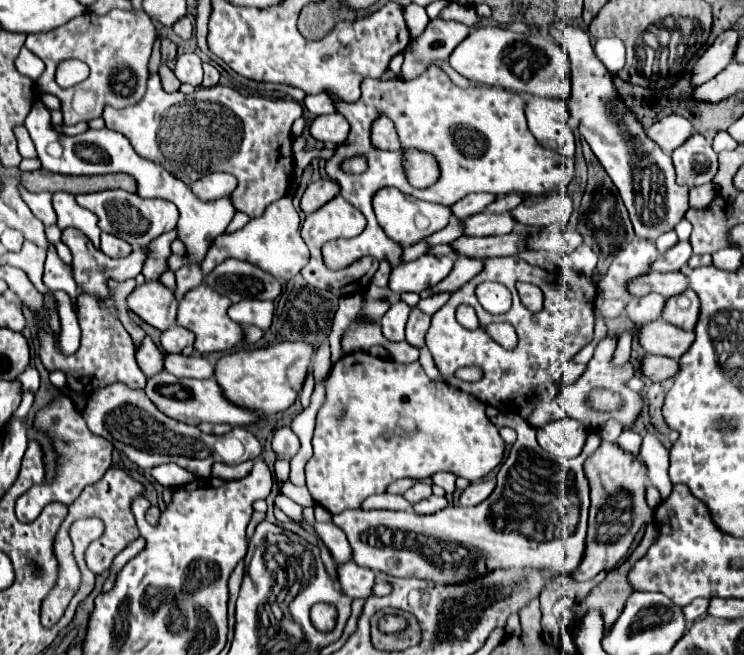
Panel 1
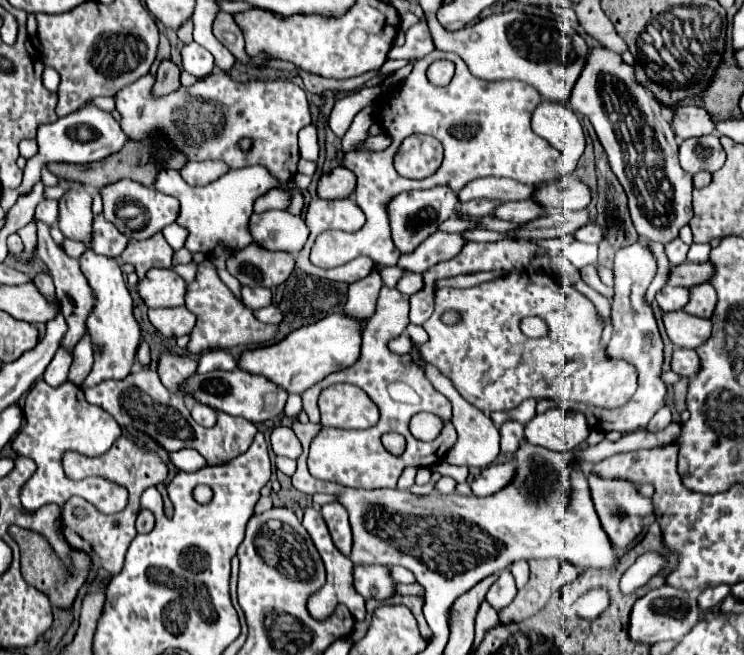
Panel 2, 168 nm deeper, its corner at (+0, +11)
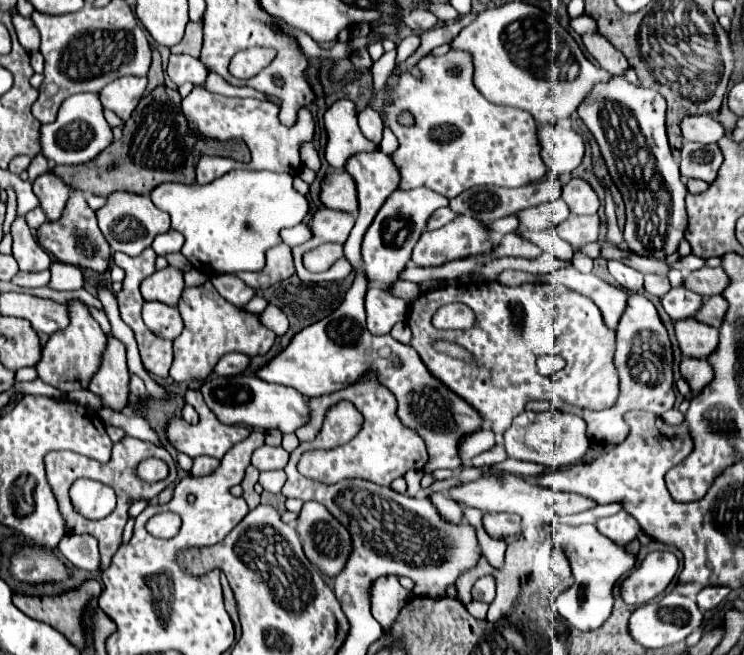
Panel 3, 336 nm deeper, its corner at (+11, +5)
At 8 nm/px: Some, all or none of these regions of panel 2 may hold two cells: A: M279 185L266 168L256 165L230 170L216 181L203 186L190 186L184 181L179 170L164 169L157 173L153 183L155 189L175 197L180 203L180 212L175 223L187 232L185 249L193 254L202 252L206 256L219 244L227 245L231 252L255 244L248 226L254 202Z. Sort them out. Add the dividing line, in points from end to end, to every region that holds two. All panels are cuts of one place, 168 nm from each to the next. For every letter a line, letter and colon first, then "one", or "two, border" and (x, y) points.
A: one

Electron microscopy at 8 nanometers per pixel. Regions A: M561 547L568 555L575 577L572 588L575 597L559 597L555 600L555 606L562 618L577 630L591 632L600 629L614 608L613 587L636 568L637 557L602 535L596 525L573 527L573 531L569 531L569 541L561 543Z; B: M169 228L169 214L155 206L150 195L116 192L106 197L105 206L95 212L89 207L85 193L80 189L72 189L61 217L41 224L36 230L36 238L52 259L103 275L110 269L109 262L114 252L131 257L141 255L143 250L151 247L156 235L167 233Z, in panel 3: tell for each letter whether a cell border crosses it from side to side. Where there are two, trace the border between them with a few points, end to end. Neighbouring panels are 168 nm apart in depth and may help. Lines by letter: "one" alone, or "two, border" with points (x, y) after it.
A: one
B: two, border (96, 212), (97, 226), (113, 252)

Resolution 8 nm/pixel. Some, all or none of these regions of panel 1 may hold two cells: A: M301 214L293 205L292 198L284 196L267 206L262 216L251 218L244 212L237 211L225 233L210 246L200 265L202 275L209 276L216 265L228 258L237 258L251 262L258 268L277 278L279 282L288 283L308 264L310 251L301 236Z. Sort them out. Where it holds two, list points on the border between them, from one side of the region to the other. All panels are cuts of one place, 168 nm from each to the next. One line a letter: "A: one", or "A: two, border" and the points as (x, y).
A: two, border (251, 219), (232, 233), (224, 233)

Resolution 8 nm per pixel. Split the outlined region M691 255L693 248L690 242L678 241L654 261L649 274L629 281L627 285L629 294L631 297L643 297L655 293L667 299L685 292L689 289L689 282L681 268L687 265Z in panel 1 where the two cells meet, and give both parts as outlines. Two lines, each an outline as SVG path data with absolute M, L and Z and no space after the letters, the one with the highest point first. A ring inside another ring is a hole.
M678 241L672 248L667 249L664 255L656 259L651 265L651 271L667 273L681 271L693 255L693 248L689 241Z
M650 271L645 276L629 281L627 285L631 297L643 297L655 293L661 294L667 299L681 294L687 289L689 289L688 278L681 271L667 273Z

